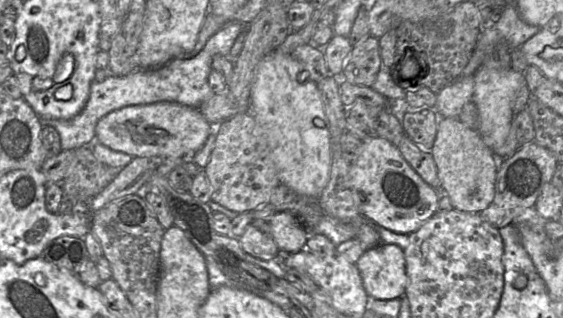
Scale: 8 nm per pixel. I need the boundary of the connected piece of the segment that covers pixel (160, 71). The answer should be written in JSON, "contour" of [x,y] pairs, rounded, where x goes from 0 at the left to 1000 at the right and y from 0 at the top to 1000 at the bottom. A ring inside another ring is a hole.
{"contour":[[[423,66],[401,69],[369,123],[362,151],[343,179],[318,176],[284,214],[240,220],[222,239],[195,233],[179,258],[165,255],[151,336],[131,371],[115,377],[71,368],[71,377],[76,396],[89,393],[101,409],[110,472],[133,472],[146,459],[160,459],[158,453],[171,443],[169,403],[174,381],[202,346],[231,330],[258,330],[290,318],[352,343],[359,321],[380,296],[369,261],[369,239],[378,217],[378,176],[393,170],[405,179],[417,126],[439,85],[440,79]]]}

